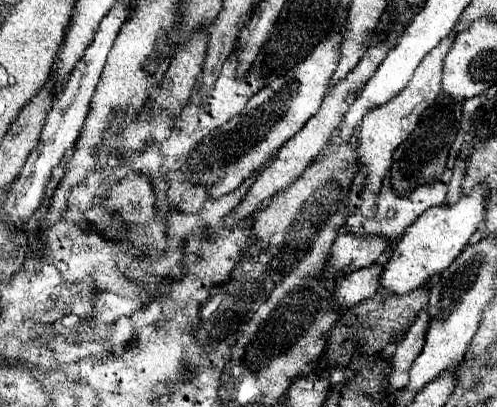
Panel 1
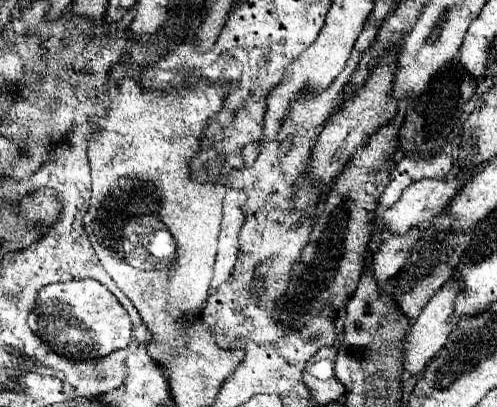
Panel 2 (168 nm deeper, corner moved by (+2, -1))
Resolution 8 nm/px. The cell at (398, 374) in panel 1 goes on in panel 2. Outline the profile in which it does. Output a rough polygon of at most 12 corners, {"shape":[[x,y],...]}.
{"shape":[[446,282],[408,332],[404,370],[418,376],[452,332],[458,284]]}

